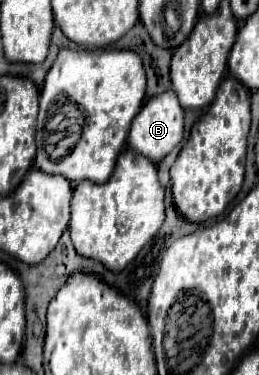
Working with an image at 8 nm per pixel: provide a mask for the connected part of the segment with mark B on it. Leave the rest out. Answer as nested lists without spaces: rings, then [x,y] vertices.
[[[167,90],[147,100],[147,104],[133,120],[127,142],[135,152],[143,154],[145,158],[157,164],[161,158],[165,158],[165,154],[169,154],[181,142],[181,138],[183,138],[183,108],[177,102],[177,94],[173,94],[173,90]]]

